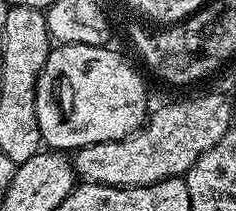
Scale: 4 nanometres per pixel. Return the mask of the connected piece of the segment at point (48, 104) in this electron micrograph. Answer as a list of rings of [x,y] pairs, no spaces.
[[[74,43],[50,50],[37,78],[35,93],[35,117],[46,148],[58,153],[75,153],[87,145],[126,139],[145,126],[151,106],[141,80],[142,72],[109,50],[108,46]]]

